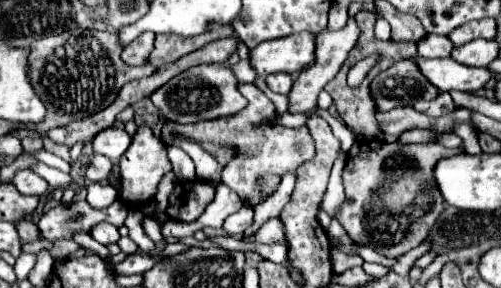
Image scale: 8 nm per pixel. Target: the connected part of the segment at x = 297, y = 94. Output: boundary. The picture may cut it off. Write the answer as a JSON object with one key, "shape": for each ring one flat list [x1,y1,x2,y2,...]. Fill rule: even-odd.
{"shape":[[351,17,347,21,347,25,343,29,337,29,337,31,331,31,331,29,325,29,317,35,317,59,315,59,315,65,313,67,307,67,301,71,301,75,297,77,297,81,293,83,293,89,289,93,291,97,291,105,289,105,289,111,309,111,317,105,317,95,319,91,339,73,343,61,347,59,349,51,357,45,357,39,359,39,359,27,355,23,355,19]]}

